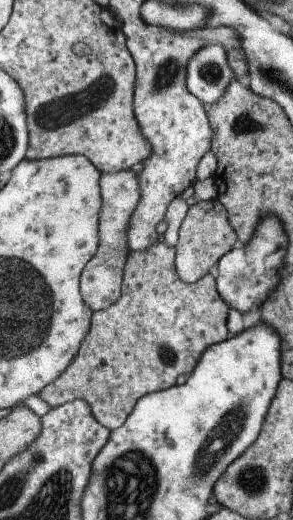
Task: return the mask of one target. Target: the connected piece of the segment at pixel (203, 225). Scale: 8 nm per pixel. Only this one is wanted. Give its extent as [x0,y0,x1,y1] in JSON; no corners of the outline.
[175,200,238,284]

